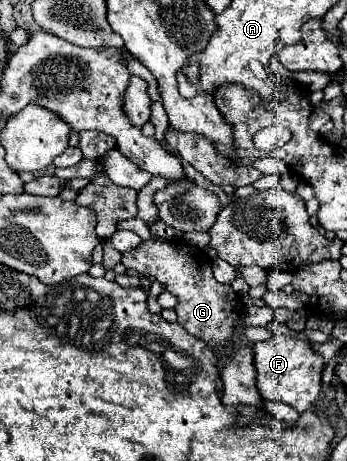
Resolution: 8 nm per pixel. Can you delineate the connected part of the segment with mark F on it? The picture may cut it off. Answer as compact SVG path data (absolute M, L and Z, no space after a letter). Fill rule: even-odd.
M272 336L270 340L256 342L254 346L254 366L256 366L256 386L262 398L284 402L292 408L298 410L298 414L306 412L308 408L314 406L322 384L322 370L324 370L324 360L320 354L312 350L312 346L304 340L288 338L288 336Z

